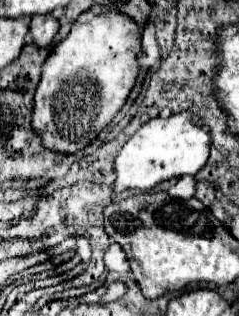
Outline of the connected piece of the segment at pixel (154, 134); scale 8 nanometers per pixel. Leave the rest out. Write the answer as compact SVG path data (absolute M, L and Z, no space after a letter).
M192 111L174 113L168 119L154 117L146 121L132 139L122 147L116 157L116 193L124 189L150 191L154 185L182 175L196 175L208 161L210 155L210 129Z

